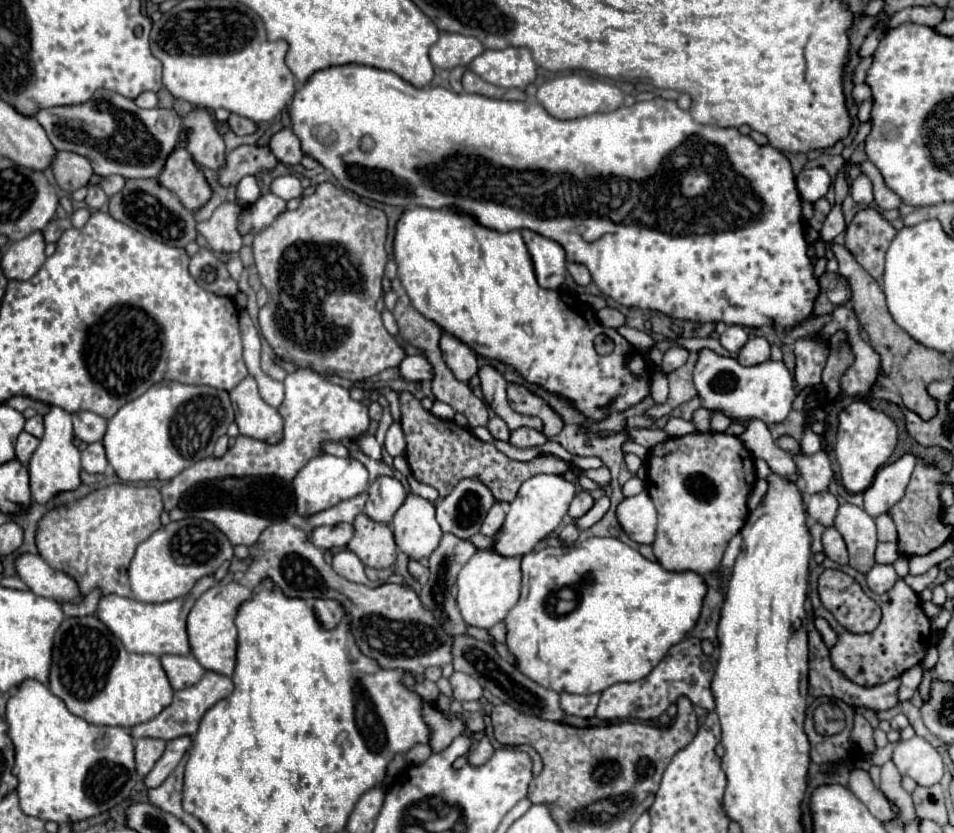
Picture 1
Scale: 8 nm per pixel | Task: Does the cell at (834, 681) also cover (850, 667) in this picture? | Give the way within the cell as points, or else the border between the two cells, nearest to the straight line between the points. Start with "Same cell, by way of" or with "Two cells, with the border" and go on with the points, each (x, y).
Two cells, with the border (829, 650), (832, 667), (842, 673), (846, 679), (856, 683), (856, 685), (874, 687), (874, 685), (886, 683), (894, 678), (900, 678)

